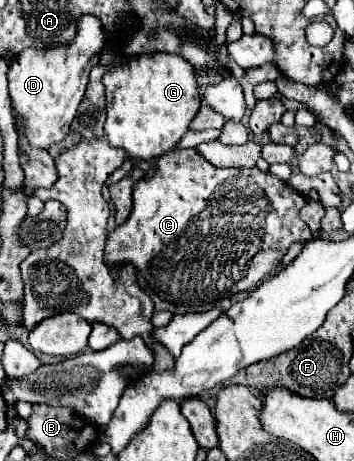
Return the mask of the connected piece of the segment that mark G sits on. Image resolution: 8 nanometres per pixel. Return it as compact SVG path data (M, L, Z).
M175 54L135 56L129 64L107 72L103 84L107 94L105 136L111 146L123 148L137 160L155 160L173 150L201 106L195 70L187 60Z

